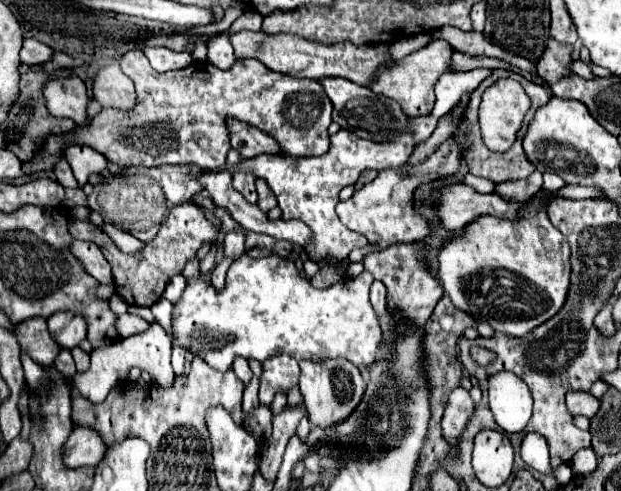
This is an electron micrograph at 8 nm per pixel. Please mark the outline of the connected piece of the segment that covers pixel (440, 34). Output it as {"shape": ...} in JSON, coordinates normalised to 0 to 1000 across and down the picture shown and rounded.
{"shape":[[[709,55],[705,63],[696,63],[692,67],[696,79],[721,79],[728,88],[728,96],[741,108],[750,108],[750,112],[783,112],[783,116],[802,116],[802,120],[812,120],[837,141],[847,141],[850,132],[857,132],[850,120],[841,120],[841,116],[828,116],[824,108],[815,108],[808,104],[805,96],[786,88],[779,79],[776,67],[754,67],[754,63],[744,63],[738,55]]]}

